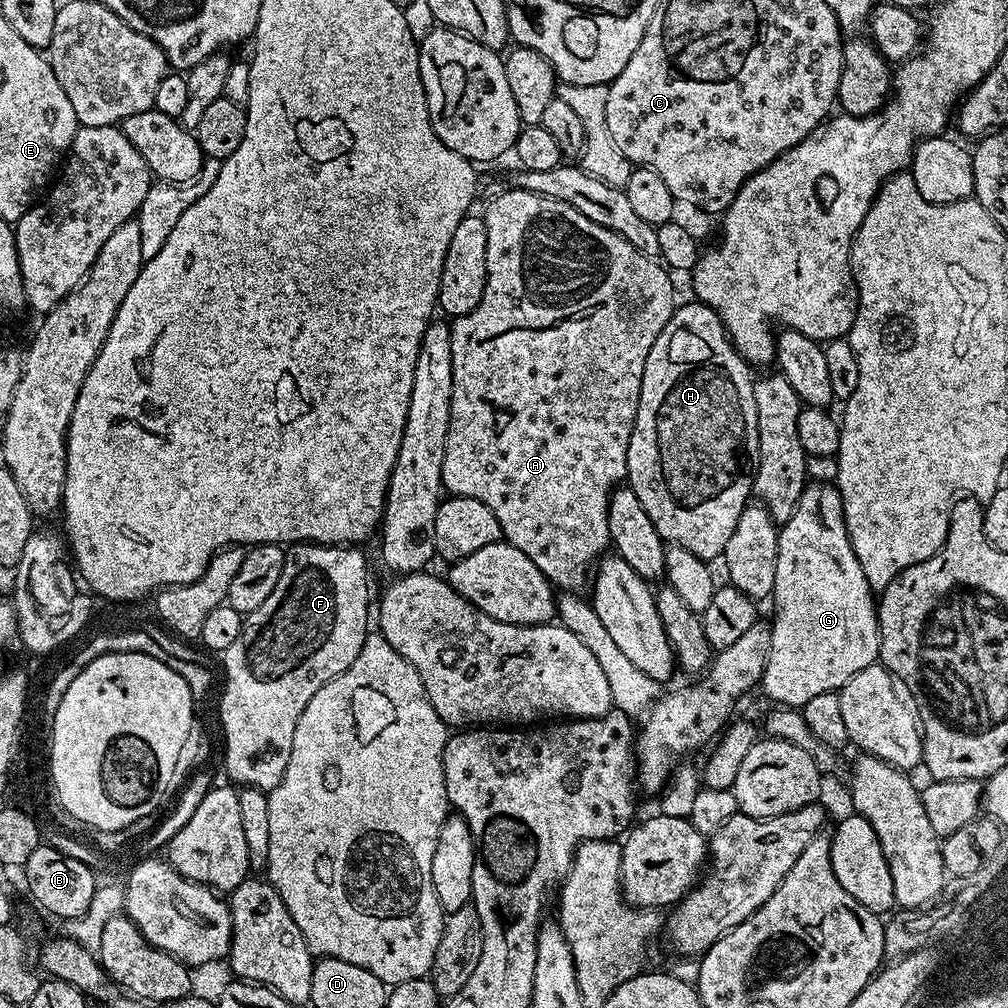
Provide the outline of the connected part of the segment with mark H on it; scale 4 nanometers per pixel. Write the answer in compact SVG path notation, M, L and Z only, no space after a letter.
M699 302L692 304L681 303L672 313L670 322L658 334L654 346L650 346L650 354L646 354L646 370L642 370L642 390L638 398L636 421L630 434L628 447L627 487L638 494L638 502L642 502L642 510L650 514L650 522L654 522L654 530L658 530L660 537L669 545L677 544L690 554L712 562L714 558L723 557L726 542L730 542L730 534L734 534L734 526L738 526L738 518L742 514L744 505L749 503L753 495L752 480L756 477L756 460L758 459L758 410L754 410L754 375L753 369L740 352L732 345L732 337L728 335L718 314L710 306Z

